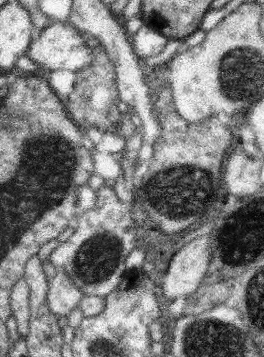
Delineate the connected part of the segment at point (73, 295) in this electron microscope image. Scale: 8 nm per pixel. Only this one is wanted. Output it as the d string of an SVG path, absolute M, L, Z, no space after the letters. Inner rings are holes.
M60 268L56 269L55 275L48 281L48 284L46 304L50 311L59 317L67 316L84 297L84 293L71 282L71 278Z

